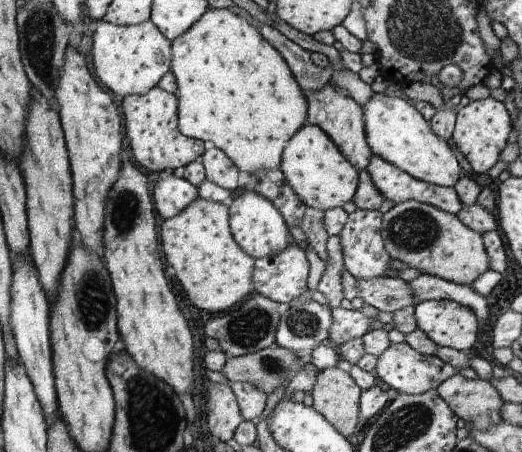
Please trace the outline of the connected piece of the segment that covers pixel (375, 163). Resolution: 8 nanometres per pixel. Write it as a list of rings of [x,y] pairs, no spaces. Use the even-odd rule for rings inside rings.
[[[375,154],[371,156],[365,172],[379,193],[395,205],[404,201],[417,200],[419,203],[435,206],[453,215],[457,215],[464,207],[454,188],[419,181]]]

